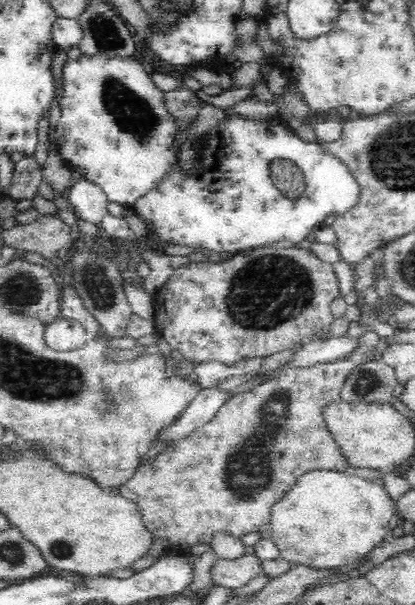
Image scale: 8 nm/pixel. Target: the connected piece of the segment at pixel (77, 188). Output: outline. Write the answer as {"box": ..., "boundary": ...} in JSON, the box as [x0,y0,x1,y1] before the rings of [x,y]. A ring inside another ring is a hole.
{"box":[69,179,109,224],"boundary":[[[80,179],[71,186],[69,206],[80,220],[99,224],[109,213],[109,198],[97,184]]]}

